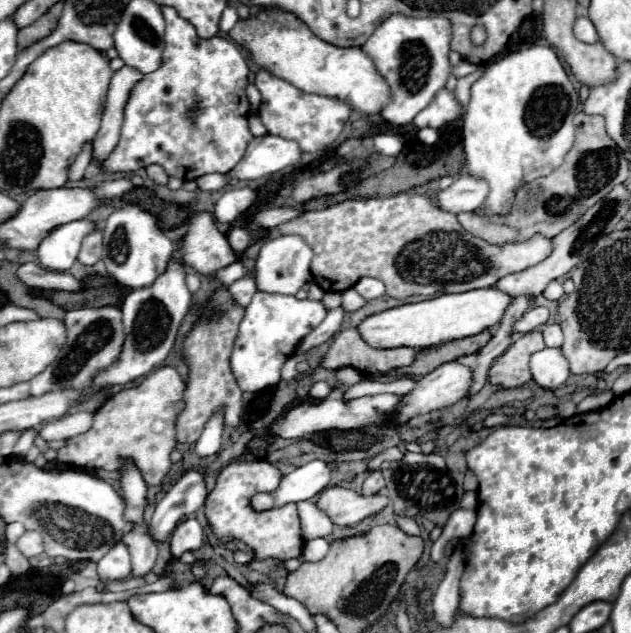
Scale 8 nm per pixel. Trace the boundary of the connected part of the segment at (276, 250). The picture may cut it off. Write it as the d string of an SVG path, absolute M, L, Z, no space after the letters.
M283 234L277 238L267 240L257 256L255 272L257 272L257 288L263 292L277 292L277 294L297 294L303 284L311 280L311 260L313 250L309 244L297 234Z

